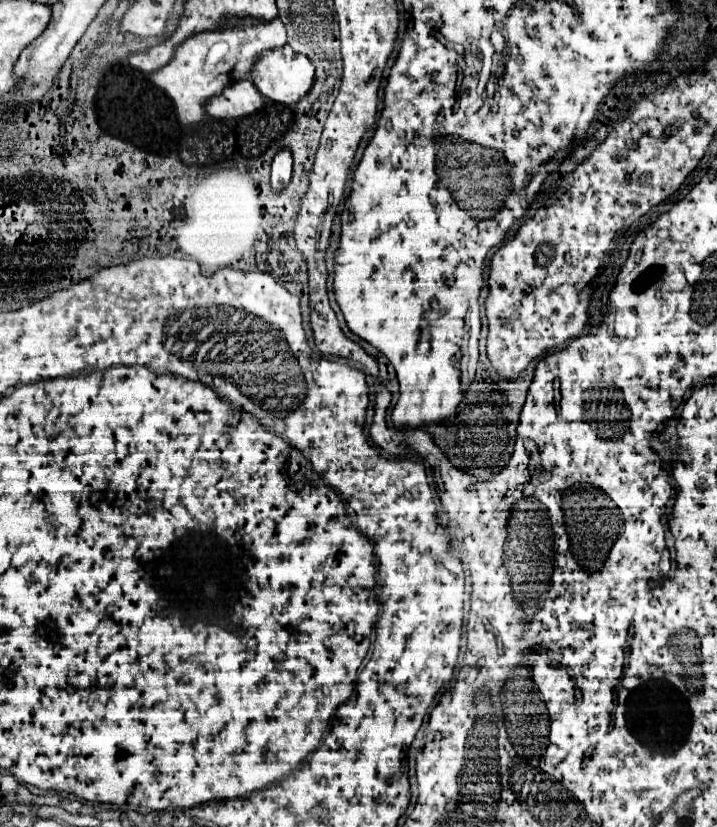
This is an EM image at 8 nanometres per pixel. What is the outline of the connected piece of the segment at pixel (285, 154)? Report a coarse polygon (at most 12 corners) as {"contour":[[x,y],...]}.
{"contour":[[277,151],[271,165],[271,187],[283,189],[291,181],[293,157]]}

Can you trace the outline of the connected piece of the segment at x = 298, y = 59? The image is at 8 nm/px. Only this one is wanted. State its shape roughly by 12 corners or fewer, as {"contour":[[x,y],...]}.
{"contour":[[289,45],[261,53],[253,85],[293,105],[313,85],[315,67]]}

